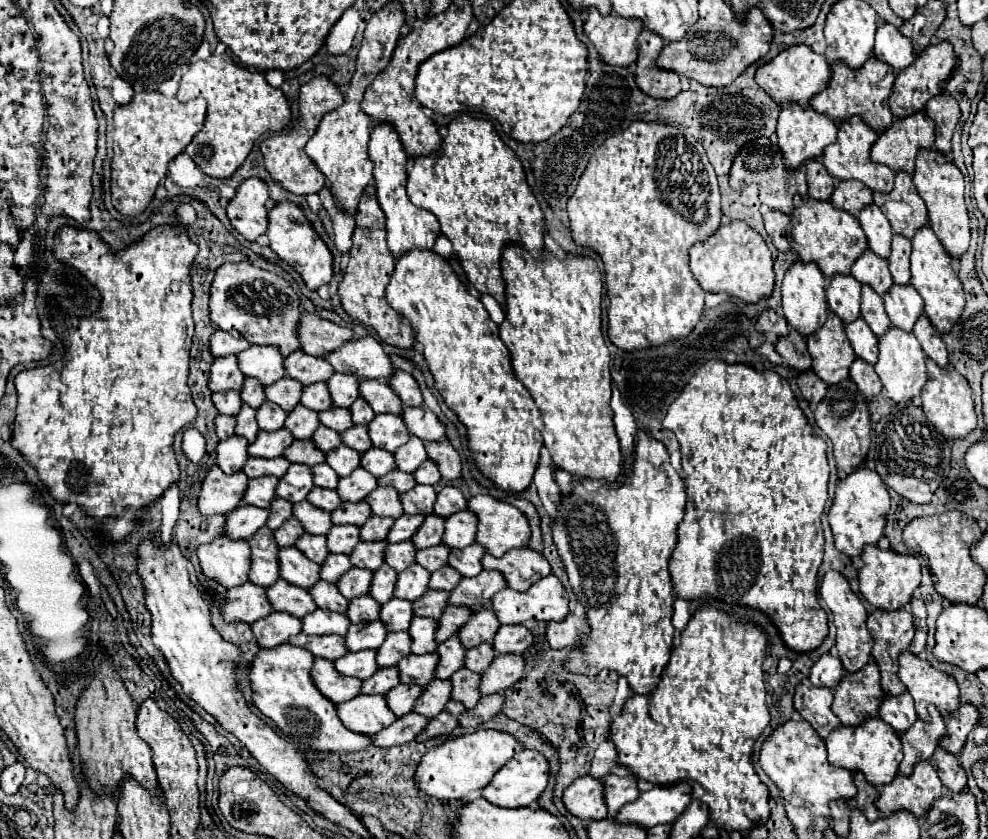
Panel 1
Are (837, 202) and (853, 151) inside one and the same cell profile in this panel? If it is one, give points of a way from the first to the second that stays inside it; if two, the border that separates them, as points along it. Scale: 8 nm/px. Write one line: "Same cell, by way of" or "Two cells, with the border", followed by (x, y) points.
Two cells, with the border (838, 182), (846, 180), (859, 180), (860, 182), (864, 183), (864, 186), (867, 186), (868, 188), (870, 188), (870, 190), (873, 190), (873, 192)

